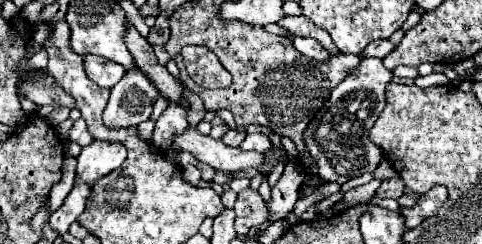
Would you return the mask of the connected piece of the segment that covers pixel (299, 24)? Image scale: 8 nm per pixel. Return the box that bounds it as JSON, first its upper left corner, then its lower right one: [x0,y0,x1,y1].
[278,16,338,54]

